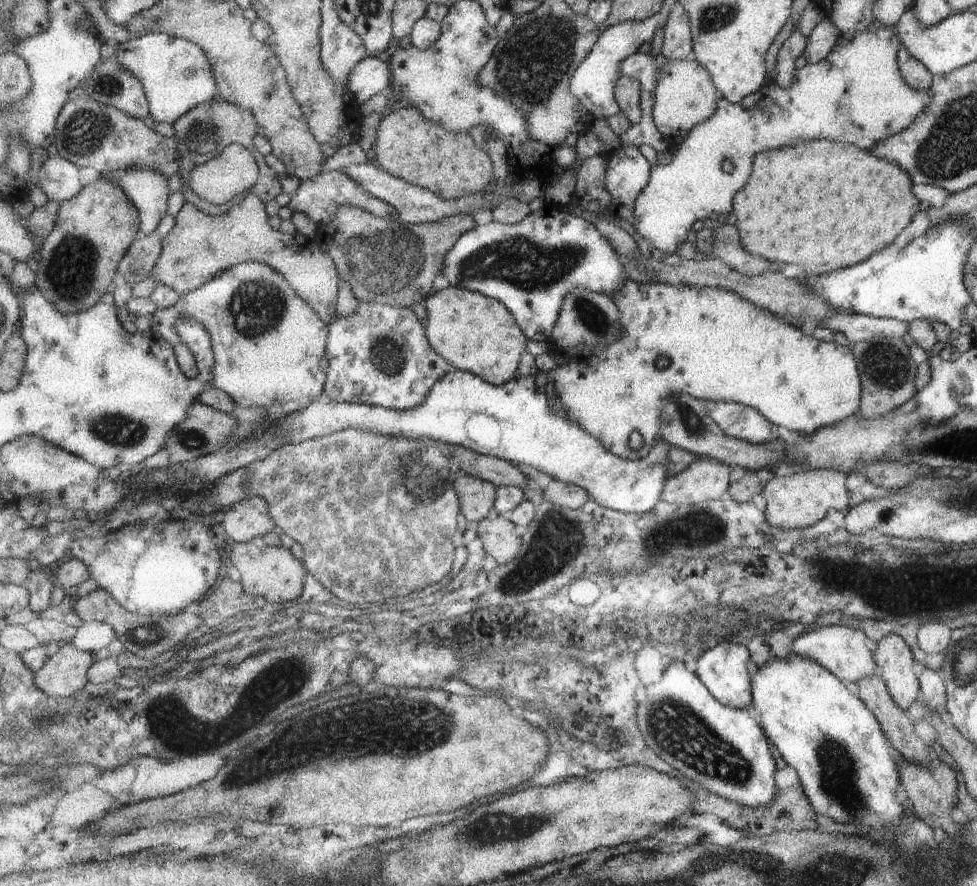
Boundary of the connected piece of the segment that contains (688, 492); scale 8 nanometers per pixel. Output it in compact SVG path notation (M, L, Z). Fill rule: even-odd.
M697 458L683 471L670 476L662 500L683 505L717 500L728 490L731 472L723 463Z

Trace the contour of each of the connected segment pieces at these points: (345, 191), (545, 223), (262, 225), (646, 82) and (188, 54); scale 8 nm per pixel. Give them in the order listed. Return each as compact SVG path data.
M341 171L327 172L327 174L321 173L310 179L302 179L298 189L292 194L288 208L293 214L297 212L307 214L318 225L327 225L331 220L335 219L338 209L343 206L361 208L382 219L393 216L393 212L387 202L367 192L362 187L362 184L357 184L353 178Z
M546 205L544 209L531 212L525 220L517 224L503 224L492 220L485 225L477 225L466 232L445 256L442 273L450 286L466 288L493 299L503 301L514 313L519 328L528 340L546 341L558 323L566 296L573 288L587 288L605 296L613 294L630 280L630 274L623 266L622 257L614 249L599 229L592 223L571 214L564 207Z
M249 194L243 199L241 204L233 206L229 212L221 216L209 216L205 212L201 212L195 204L185 203L183 210L176 216L175 228L173 232L162 240L163 252L152 270L152 280L158 284L164 284L173 288L180 295L186 295L208 282L211 282L216 276L222 274L229 268L233 268L236 264L247 261L259 261L263 264L270 265L277 272L282 273L286 277L287 282L303 297L314 309L319 316L326 321L327 326L331 326L331 322L339 316L338 300L339 300L339 282L341 277L338 271L338 265L326 252L321 250L319 243L305 236L303 233L287 234L278 230L273 230L269 226L269 216L265 212L265 201L257 194Z
M636 52L622 61L620 66L621 76L631 76L635 80L639 80L642 89L647 94L655 96L660 73L659 68L655 65L655 56L649 53Z
M167 32L151 33L136 39L130 39L118 45L116 59L144 83L144 91L150 104L150 116L155 123L175 124L178 118L186 115L194 107L213 102L219 96L217 80L206 52L193 41L171 36Z

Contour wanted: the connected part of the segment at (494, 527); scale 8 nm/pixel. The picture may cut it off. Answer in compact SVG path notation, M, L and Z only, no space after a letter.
M498 515L494 519L483 519L477 528L478 538L483 542L483 550L493 558L497 558L497 564L509 564L518 557L522 550L522 537L515 532L517 525L504 515Z

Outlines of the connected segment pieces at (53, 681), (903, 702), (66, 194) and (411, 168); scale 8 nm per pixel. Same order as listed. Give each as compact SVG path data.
M62 643L60 649L47 659L45 666L35 673L35 684L47 692L51 698L66 700L81 692L90 681L88 678L89 668L95 661L93 652L85 652L75 648L71 643Z
M895 634L881 636L871 645L871 656L878 668L891 700L906 711L919 698L920 688L913 674L913 655L903 640Z
M61 155L48 158L38 174L38 185L51 201L58 203L73 200L81 194L83 184L79 176L80 168L75 162L65 160Z
M397 106L386 114L377 127L376 158L381 167L405 182L430 190L443 200L457 200L483 193L494 177L494 161L475 146L467 132L449 132L431 124L418 108Z

